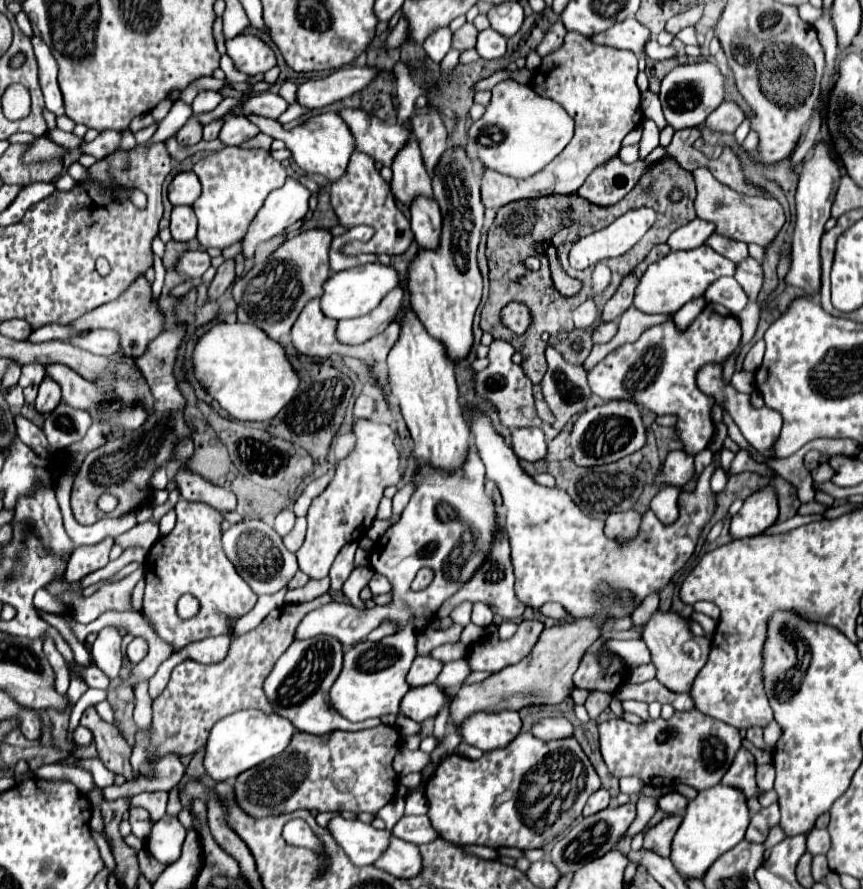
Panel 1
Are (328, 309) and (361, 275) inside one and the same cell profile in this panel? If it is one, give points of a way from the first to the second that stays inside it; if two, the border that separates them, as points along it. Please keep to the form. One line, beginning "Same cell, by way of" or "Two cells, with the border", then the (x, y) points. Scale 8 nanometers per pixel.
Same cell, by way of (340, 288)

